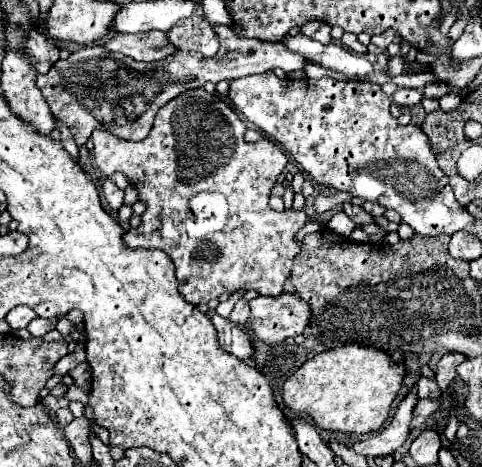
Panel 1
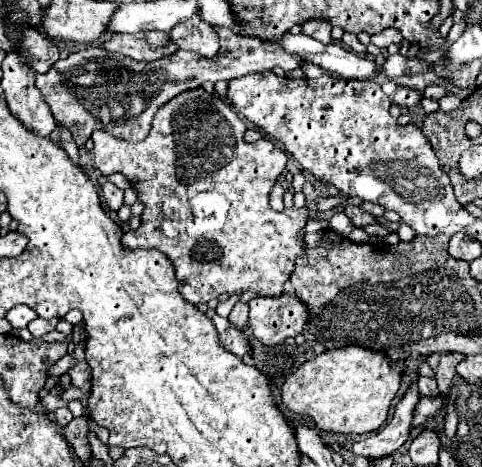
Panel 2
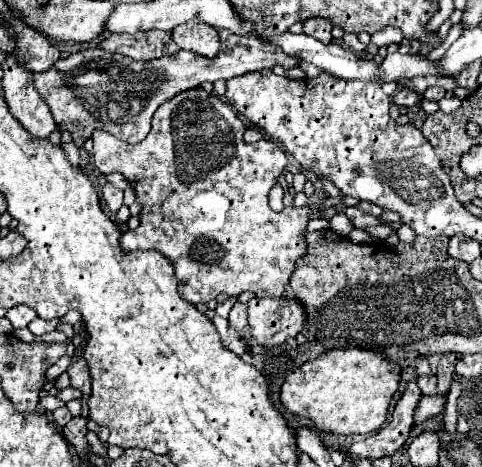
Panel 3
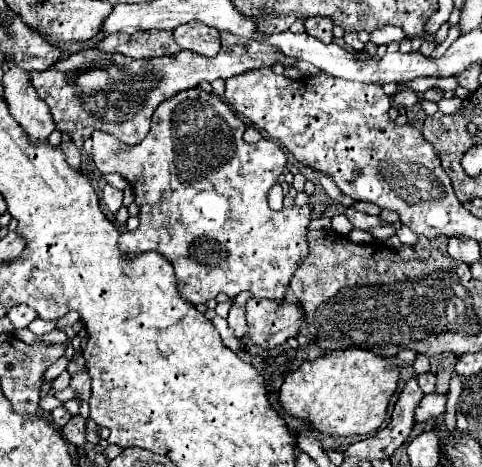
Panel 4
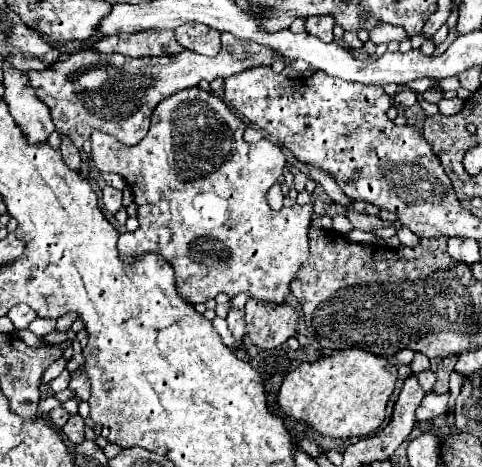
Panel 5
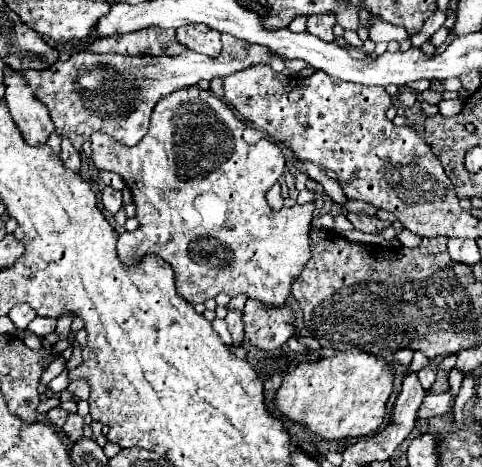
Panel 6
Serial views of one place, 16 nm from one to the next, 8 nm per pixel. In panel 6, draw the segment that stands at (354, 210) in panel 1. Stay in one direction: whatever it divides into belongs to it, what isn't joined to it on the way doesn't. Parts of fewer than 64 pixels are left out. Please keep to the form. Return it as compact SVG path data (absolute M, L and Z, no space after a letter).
M346 214L348 220L354 224L356 230L360 232L370 232L370 234L378 234L380 230L386 228L386 224L382 220L378 220L376 216L362 216L362 214Z

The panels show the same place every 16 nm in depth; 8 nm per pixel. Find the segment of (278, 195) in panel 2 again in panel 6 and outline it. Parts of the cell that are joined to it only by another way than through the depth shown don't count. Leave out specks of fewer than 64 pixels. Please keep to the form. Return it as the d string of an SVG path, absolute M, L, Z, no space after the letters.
M274 184L268 192L266 192L266 200L274 210L280 210L284 206L284 198L280 194L280 184Z

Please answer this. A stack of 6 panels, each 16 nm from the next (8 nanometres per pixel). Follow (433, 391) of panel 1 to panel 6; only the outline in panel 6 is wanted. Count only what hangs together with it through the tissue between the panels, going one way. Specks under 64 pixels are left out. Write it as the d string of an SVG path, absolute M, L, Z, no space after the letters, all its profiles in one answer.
M428 364L428 366L424 366L424 368L418 372L418 378L420 378L422 388L424 388L424 390L428 390L428 388L434 384L436 374L434 374L434 370L432 370L432 368L430 368L430 364Z

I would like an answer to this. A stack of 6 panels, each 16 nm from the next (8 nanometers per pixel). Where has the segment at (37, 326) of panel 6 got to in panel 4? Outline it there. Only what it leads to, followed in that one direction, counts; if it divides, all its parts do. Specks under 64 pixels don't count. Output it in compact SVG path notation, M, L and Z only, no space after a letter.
M36 318L36 320L32 320L32 324L28 326L28 330L34 332L38 338L44 336L44 334L48 334L48 332L52 332L54 328L56 328L56 320L44 320L44 318Z

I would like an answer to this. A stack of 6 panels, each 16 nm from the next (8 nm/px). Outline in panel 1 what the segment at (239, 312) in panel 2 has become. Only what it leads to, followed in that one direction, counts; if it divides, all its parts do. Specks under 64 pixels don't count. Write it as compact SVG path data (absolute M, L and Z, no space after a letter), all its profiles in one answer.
M238 300L238 302L236 302L236 306L234 306L234 310L232 310L232 314L230 314L230 318L234 320L234 324L238 322L238 324L246 326L248 316L250 316L250 306L248 306L248 302Z

